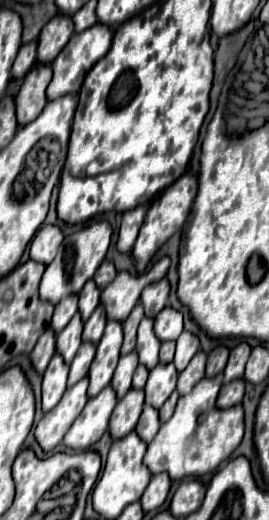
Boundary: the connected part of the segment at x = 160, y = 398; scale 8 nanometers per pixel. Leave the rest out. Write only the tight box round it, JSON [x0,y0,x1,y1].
[144,362,178,408]

